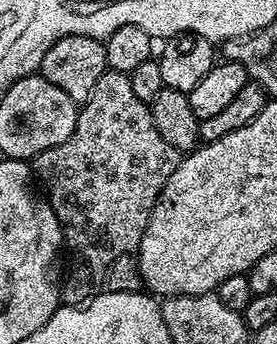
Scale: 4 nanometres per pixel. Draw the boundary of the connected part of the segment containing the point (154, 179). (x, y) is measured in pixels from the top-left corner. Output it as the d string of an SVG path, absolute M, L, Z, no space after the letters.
M109 69L95 83L95 91L78 108L75 131L71 131L66 141L32 158L36 180L61 224L67 261L69 257L69 274L66 277L64 274L61 286L61 300L66 306L83 305L99 295L131 293L142 288L137 269L139 247L155 203L181 159L182 154L159 135L152 108L135 97L129 74L114 69Z

